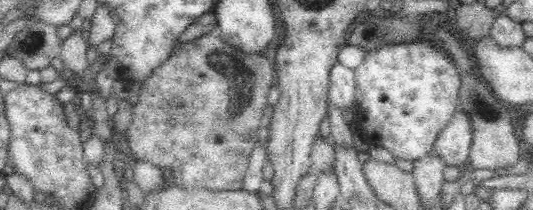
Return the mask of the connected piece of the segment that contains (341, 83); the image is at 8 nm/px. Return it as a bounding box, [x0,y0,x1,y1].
[329,63,356,110]

